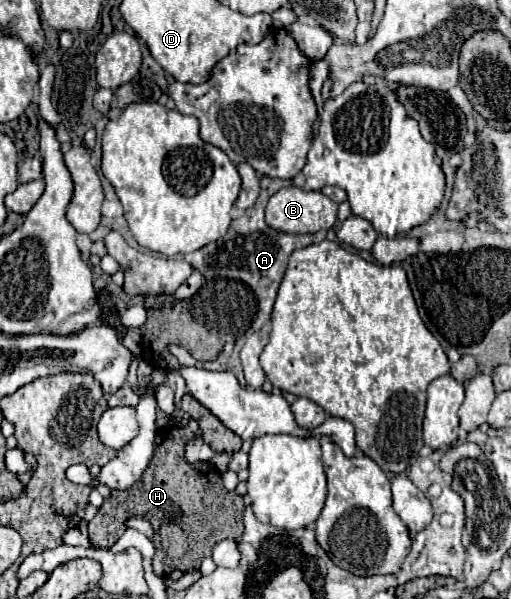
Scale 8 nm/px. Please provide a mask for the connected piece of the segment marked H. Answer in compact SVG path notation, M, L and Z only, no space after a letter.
M168 426L168 428L164 428L164 430L160 430L160 432L158 432L158 434L156 434L156 450L154 450L154 458L152 458L152 464L150 464L150 466L148 466L148 470L146 470L146 472L144 472L144 476L142 476L142 478L140 478L140 480L138 480L138 482L136 482L136 484L134 484L134 486L132 486L132 488L128 488L128 490L124 490L124 492L112 492L112 496L110 496L110 498L108 498L108 500L104 500L104 504L102 504L102 506L100 506L100 510L98 510L98 514L96 514L96 516L94 516L94 518L92 518L92 520L90 520L90 522L88 522L88 538L90 538L90 542L92 542L92 546L94 546L94 548L110 548L110 546L114 546L114 544L116 544L116 540L118 540L118 538L120 538L120 536L122 536L122 532L124 532L124 530L126 530L126 528L124 528L124 522L126 522L126 520L128 520L128 518L130 518L130 514L142 514L142 516L144 516L144 518L148 518L148 520L150 520L150 522L152 522L152 526L162 526L162 524L166 524L166 526L162 526L162 528L160 528L160 532L158 532L158 534L160 534L160 538L162 538L162 546L164 546L164 548L166 548L166 552L168 552L168 554L170 554L170 556L172 556L172 558L174 558L174 560L176 560L176 558L178 558L178 560L180 560L180 562L184 562L184 560L186 560L186 562L188 562L188 544L190 544L190 564L180 564L180 562L178 562L178 560L176 560L176 562L172 562L172 558L170 558L170 556L168 556L168 554L166 554L166 552L164 552L164 548L162 548L162 546L160 546L160 538L158 538L158 534L156 534L156 536L154 536L154 546L156 546L156 556L154 556L154 572L156 572L156 576L162 576L162 578L166 578L166 576L170 576L170 574L172 574L172 572L174 572L174 570L182 570L182 572L192 572L192 570L198 570L198 568L200 568L200 564L202 564L202 560L204 560L204 558L208 558L208 556L210 556L210 554L212 554L212 548L214 548L214 546L216 546L216 544L218 544L218 542L220 542L220 540L224 540L224 538L232 538L232 540L238 540L238 538L240 538L240 536L242 536L242 532L244 532L244 524L242 524L242 514L244 514L244 504L242 504L242 502L240 502L240 508L238 508L238 506L200 506L200 498L220 498L220 494L222 494L222 492L224 492L224 490L226 490L226 488L224 488L224 484L222 484L222 478L220 478L220 472L218 472L218 470L216 470L216 468L214 468L214 466L210 466L210 464L200 464L200 466L196 466L196 464L188 464L188 462L184 462L184 442L188 442L188 430L176 430L176 426Z

